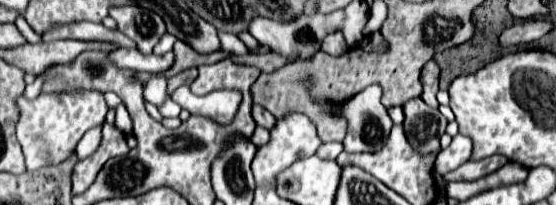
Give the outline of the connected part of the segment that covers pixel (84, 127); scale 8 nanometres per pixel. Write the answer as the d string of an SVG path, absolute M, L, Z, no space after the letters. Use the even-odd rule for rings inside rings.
M84 91L84 93L50 93L38 95L34 101L20 97L20 121L16 125L16 135L26 157L26 169L36 171L46 165L56 165L70 157L82 139L82 135L96 125L102 125L106 119L106 103L102 93Z

